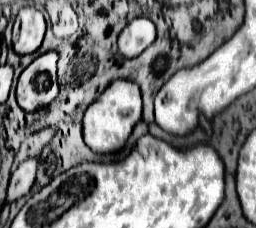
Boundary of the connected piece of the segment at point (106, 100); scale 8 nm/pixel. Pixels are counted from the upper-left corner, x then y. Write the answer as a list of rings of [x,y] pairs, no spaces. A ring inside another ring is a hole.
[[[115,80],[105,92],[85,110],[83,116],[83,140],[99,154],[109,154],[127,142],[133,126],[141,120],[141,92],[133,80]]]

